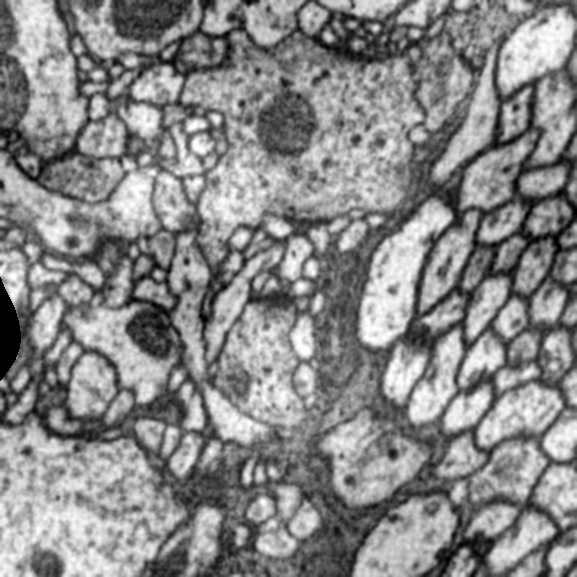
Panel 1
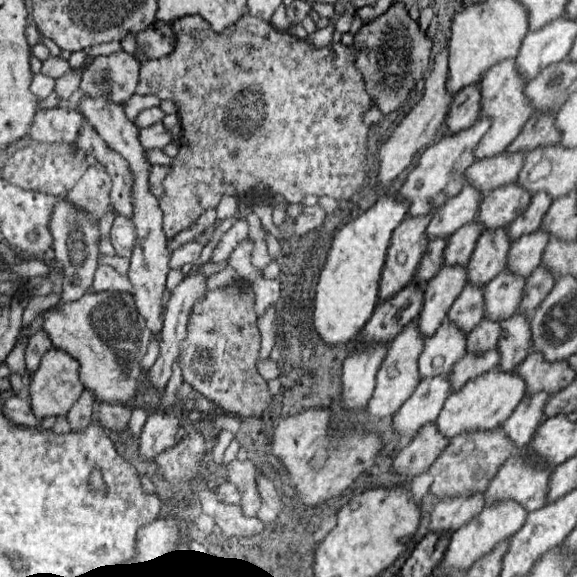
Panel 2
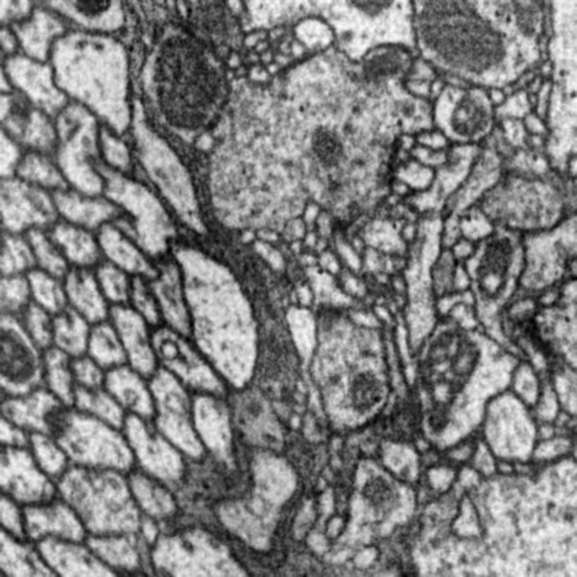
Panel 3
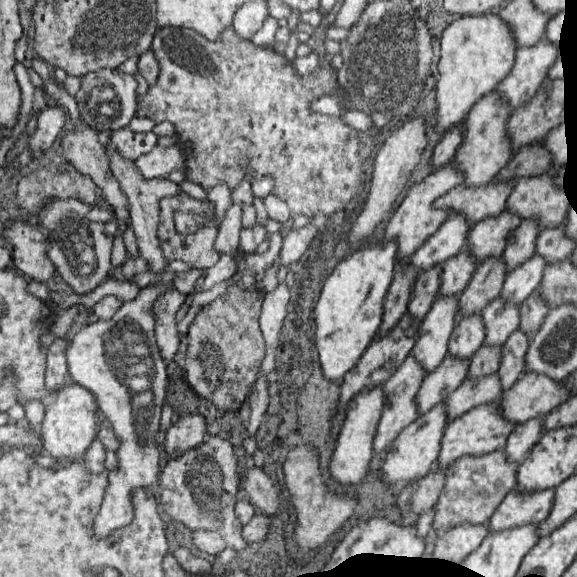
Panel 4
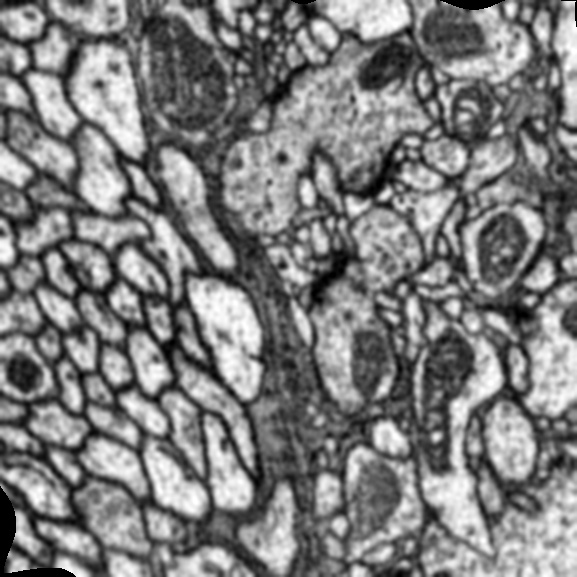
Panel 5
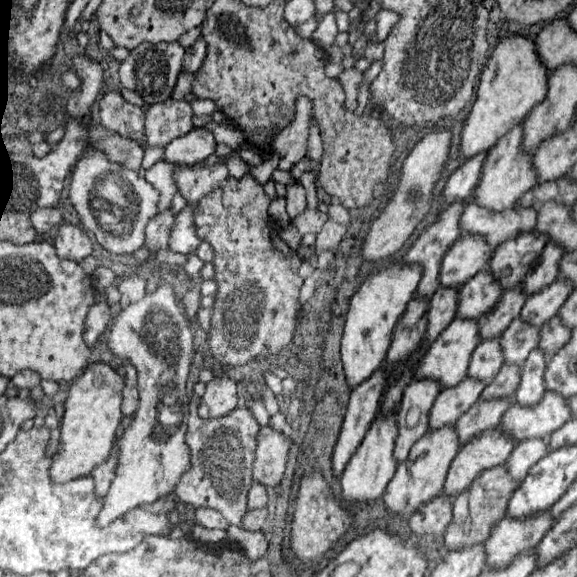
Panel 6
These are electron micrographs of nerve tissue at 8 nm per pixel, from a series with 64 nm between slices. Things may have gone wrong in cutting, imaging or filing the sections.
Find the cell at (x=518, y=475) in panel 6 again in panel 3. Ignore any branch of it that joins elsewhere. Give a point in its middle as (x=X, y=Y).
(x=51, y=460)

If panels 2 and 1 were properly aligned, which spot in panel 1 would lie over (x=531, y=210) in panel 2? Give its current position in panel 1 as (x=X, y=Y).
(x=570, y=231)

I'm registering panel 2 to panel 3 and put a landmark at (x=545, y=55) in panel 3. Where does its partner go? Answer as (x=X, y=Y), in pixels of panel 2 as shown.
(x=28, y=15)

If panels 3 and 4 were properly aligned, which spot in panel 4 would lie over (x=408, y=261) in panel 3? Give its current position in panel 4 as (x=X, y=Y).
(x=167, y=248)

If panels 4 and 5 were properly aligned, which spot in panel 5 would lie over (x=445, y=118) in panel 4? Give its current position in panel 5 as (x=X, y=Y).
(x=127, y=137)

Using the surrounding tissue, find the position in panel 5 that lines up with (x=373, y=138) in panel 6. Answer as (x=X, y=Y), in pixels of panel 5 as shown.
(x=245, y=162)

